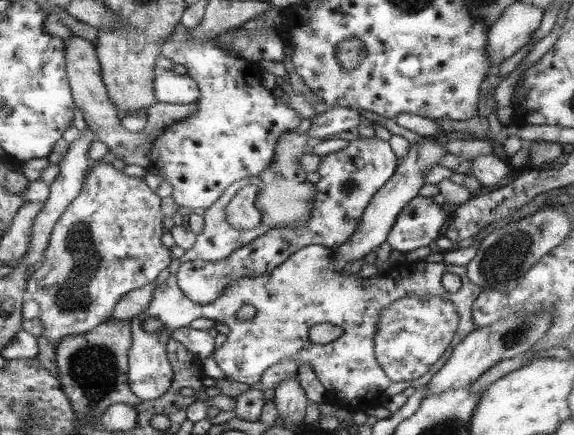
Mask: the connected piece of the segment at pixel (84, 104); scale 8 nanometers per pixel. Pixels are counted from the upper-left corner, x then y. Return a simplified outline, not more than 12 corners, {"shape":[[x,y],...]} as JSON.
{"shape":[[67,37],[65,70],[75,106],[96,141],[141,171],[165,127],[197,102],[157,101],[130,131],[111,102],[95,44]]}

